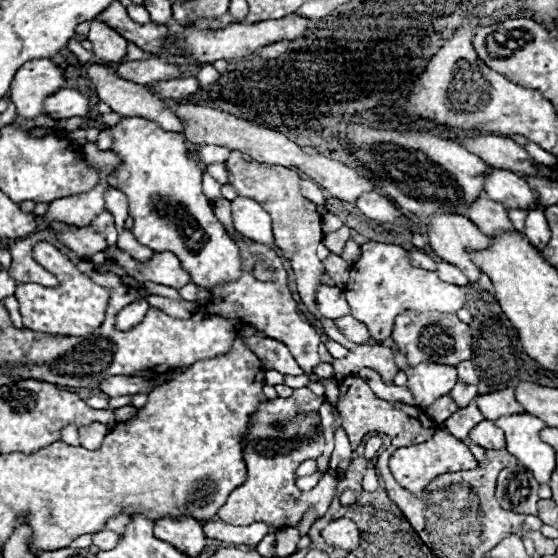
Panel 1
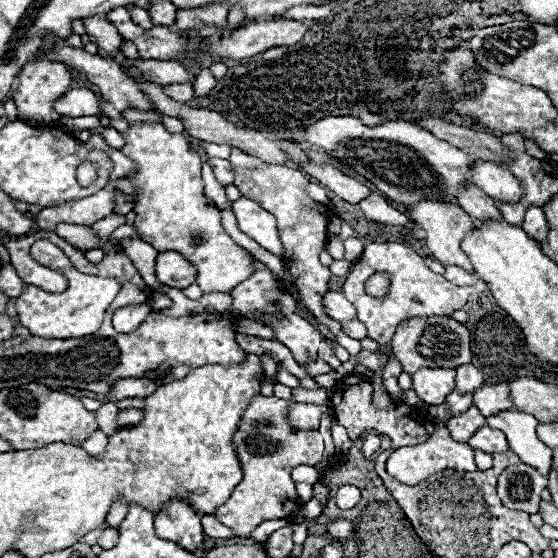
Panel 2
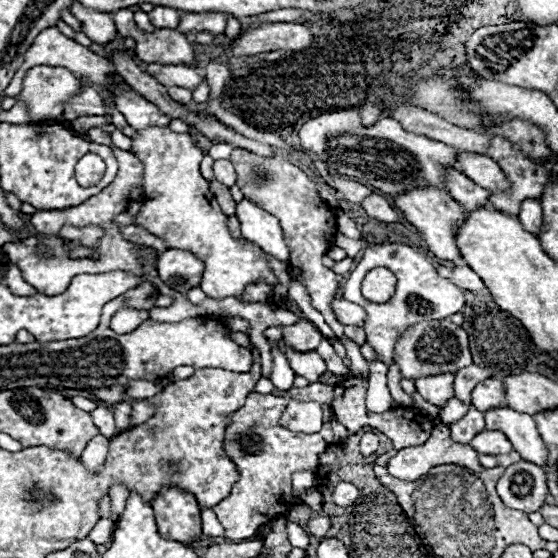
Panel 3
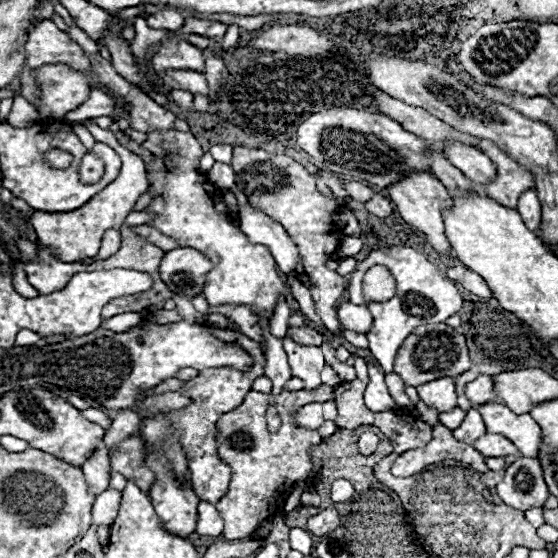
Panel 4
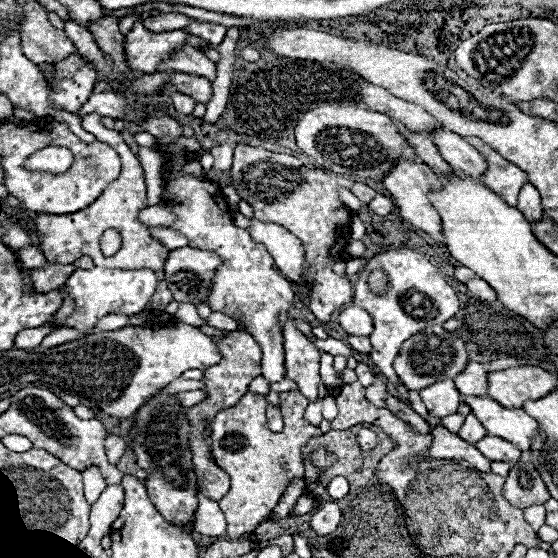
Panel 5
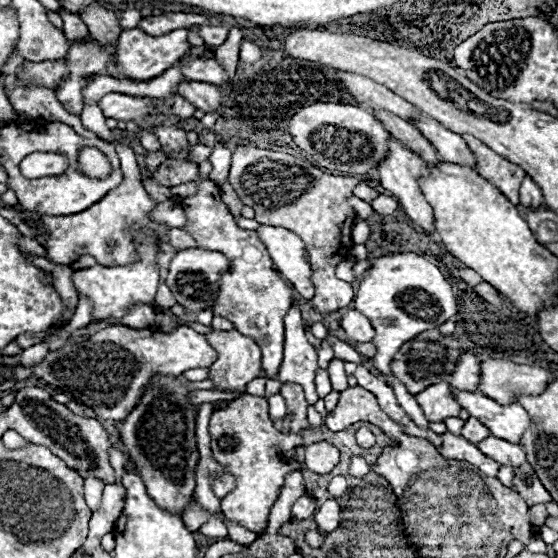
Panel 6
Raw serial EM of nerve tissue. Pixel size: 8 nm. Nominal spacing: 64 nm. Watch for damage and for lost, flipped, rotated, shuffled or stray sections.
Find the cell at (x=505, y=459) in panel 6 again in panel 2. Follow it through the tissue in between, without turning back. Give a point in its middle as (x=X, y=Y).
(x=491, y=441)

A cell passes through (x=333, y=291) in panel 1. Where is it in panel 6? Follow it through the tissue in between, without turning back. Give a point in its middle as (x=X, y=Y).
(x=358, y=330)

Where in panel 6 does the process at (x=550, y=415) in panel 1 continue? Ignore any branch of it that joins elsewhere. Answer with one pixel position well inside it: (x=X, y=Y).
(x=502, y=380)

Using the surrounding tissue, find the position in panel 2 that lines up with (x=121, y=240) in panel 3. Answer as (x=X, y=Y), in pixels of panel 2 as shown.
(x=121, y=240)

